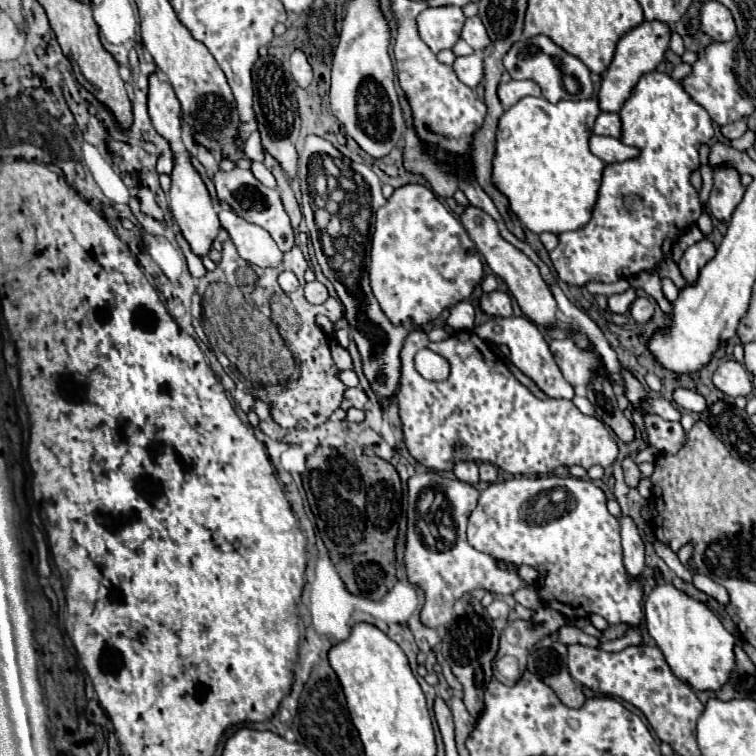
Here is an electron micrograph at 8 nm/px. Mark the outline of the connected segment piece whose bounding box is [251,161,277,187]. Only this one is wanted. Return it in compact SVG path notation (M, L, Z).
M251 161L251 173L253 173L263 185L267 185L267 187L277 187L275 177L271 175L271 171L269 171L263 163L253 163L253 161Z

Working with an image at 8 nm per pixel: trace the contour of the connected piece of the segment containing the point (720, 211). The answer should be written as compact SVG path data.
M731 167L713 169L713 191L709 195L709 213L717 219L729 221L735 205L743 199L745 187L739 181L739 173Z

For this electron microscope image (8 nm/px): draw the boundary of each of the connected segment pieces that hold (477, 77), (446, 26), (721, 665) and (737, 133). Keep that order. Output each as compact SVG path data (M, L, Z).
M479 55L457 57L453 63L453 71L469 87L477 87L483 79L483 59Z
M431 7L417 17L419 35L433 53L451 49L459 41L465 15L459 7Z
M655 571L657 585L645 601L645 625L657 641L675 677L689 683L695 691L717 691L727 683L735 667L735 637L723 627L719 617L701 601L685 595L665 581L661 571Z
M739 119L739 121L735 121L735 123L731 123L731 125L723 125L721 127L721 133L723 133L723 137L727 137L727 139L739 139L743 133L747 131L747 123L743 121L743 119Z

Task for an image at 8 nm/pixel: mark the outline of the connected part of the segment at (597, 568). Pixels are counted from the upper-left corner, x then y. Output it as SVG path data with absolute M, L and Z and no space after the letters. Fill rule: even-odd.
M513 477L491 483L481 491L479 503L469 517L469 543L495 559L509 563L525 563L539 571L539 597L543 603L567 619L581 619L589 613L599 613L609 623L627 623L637 627L643 619L643 579L631 581L621 553L619 519L607 511L607 497L591 481L577 477Z

